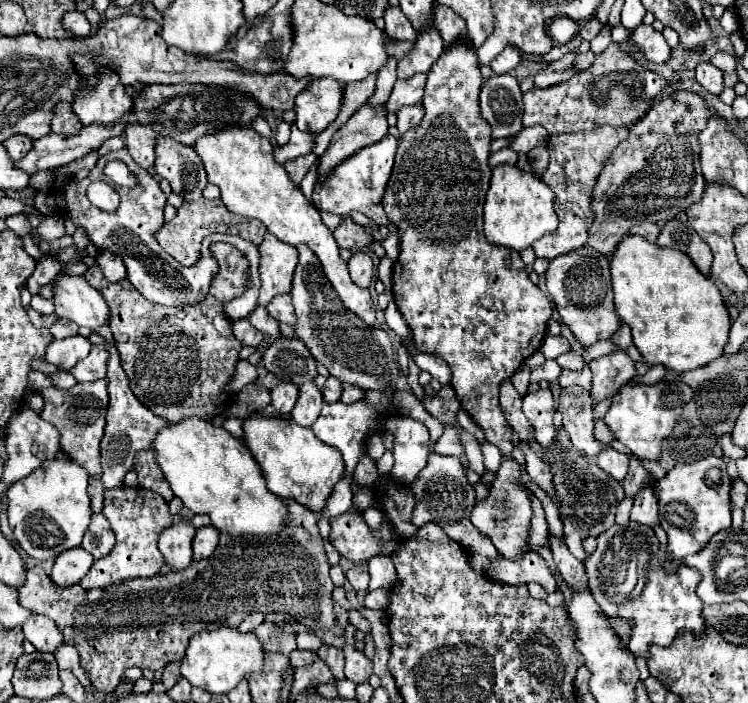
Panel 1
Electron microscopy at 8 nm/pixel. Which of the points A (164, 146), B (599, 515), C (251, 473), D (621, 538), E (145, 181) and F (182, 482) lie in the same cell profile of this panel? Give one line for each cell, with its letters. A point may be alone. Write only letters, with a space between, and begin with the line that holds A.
A
B
C F
D
E

